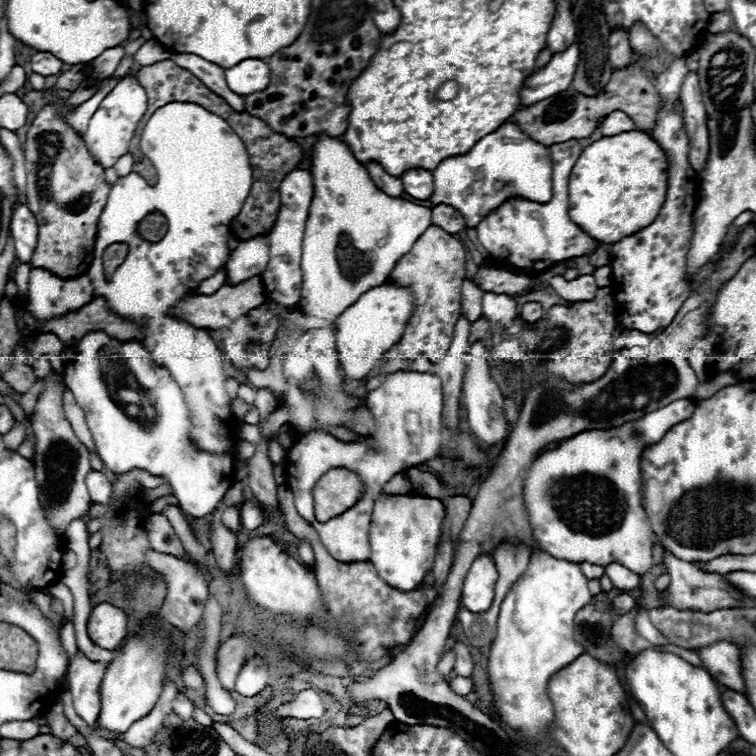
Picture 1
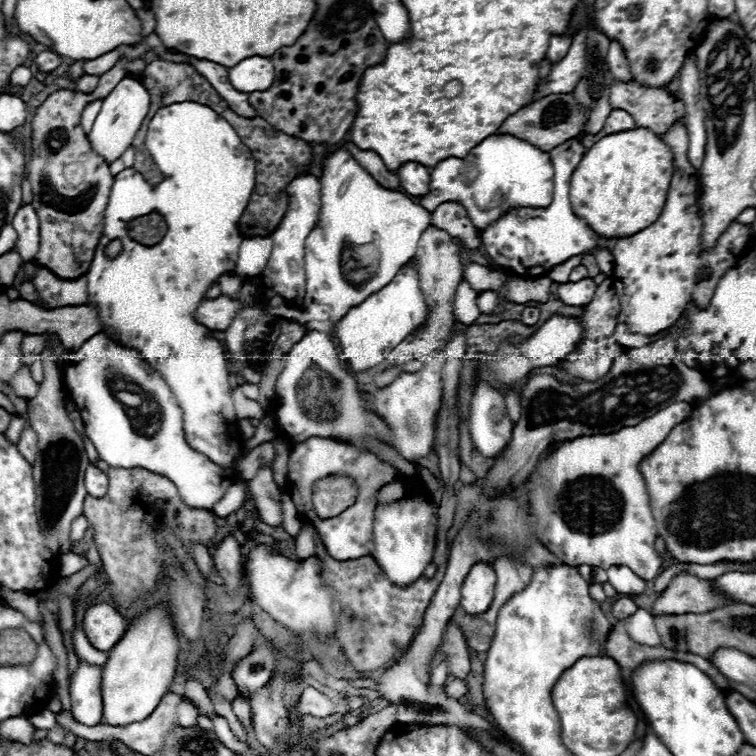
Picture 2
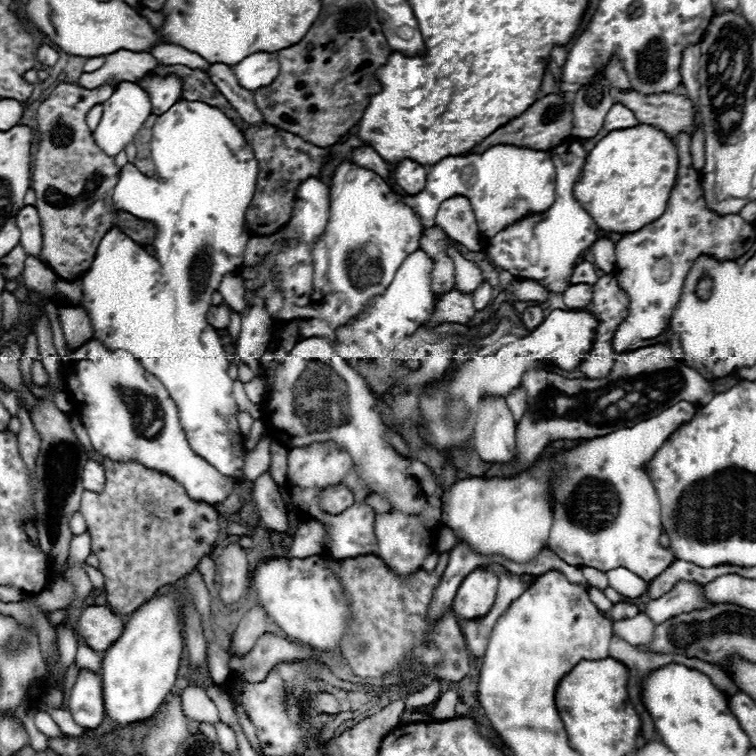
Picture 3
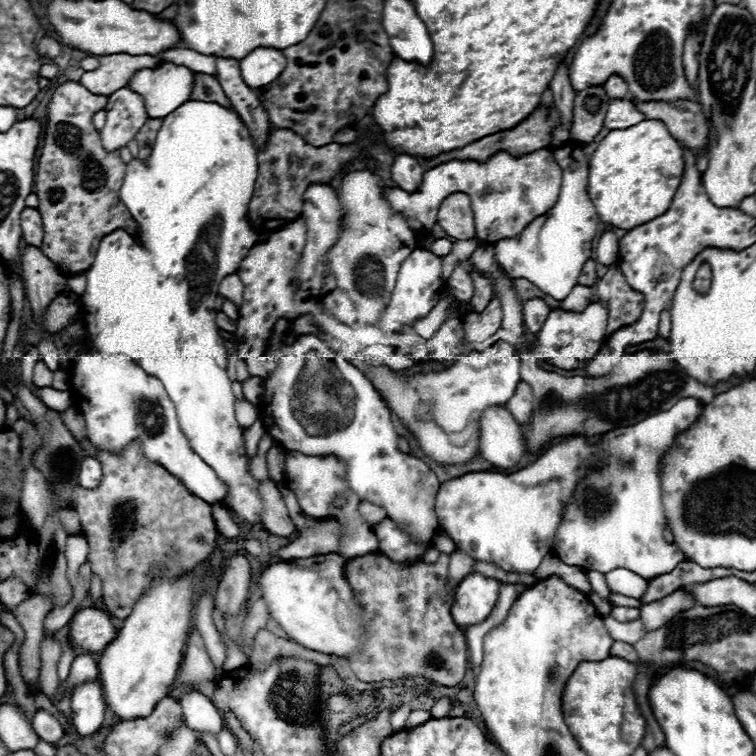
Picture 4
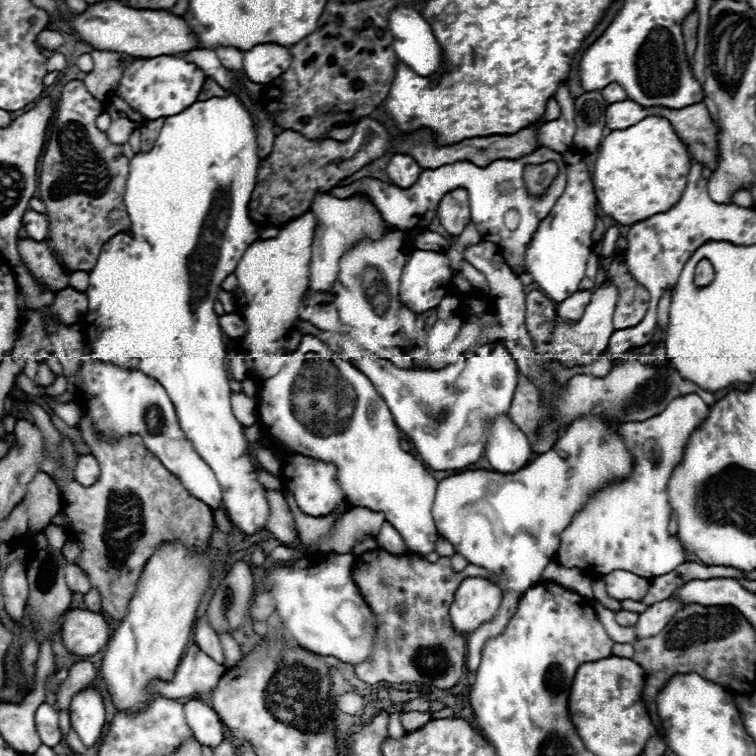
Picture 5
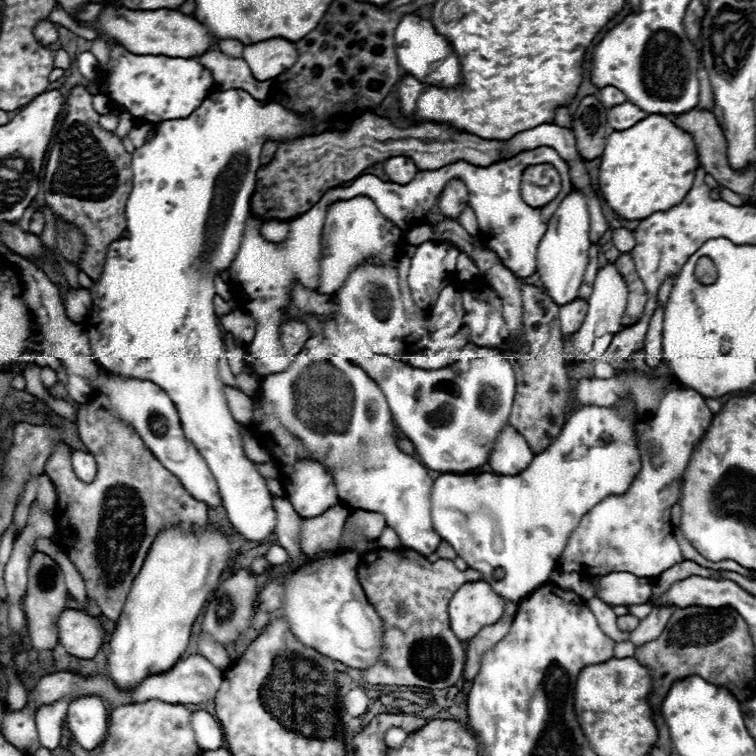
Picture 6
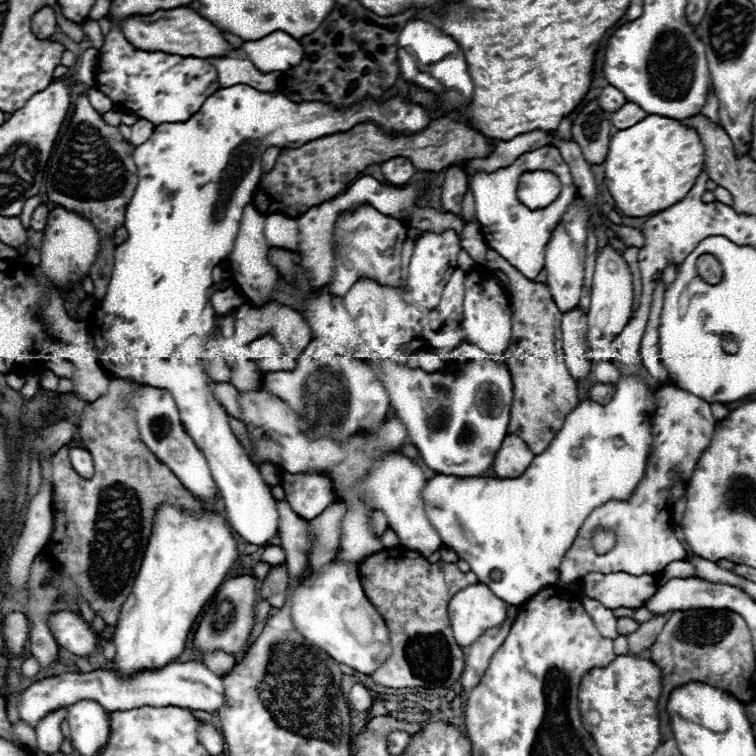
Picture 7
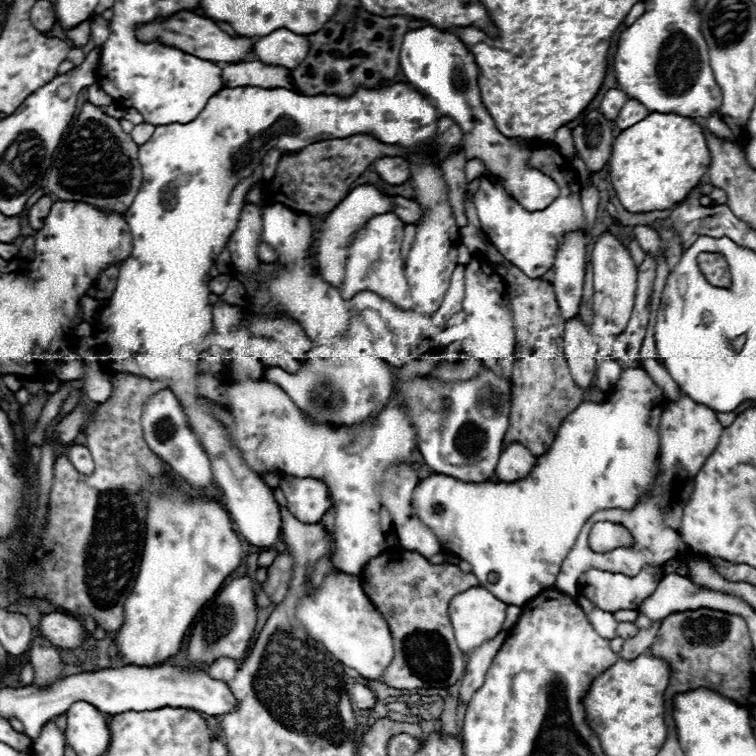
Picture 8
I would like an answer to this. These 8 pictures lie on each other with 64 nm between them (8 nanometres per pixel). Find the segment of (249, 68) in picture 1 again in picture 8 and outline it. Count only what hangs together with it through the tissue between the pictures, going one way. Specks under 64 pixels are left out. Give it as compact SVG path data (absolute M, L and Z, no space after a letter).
M276 30L260 40L254 42L252 54L266 66L284 66L284 68L294 68L302 58L306 58L306 50L310 44L306 42L306 36L298 36L290 30Z

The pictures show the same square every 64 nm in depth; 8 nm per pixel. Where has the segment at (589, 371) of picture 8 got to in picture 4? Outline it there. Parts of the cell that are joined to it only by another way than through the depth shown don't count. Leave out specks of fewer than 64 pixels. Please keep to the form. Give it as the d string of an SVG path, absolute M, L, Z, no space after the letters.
M578 284L562 300L562 310L566 310L566 312L582 312L586 306L592 304L592 300L594 300L594 288Z

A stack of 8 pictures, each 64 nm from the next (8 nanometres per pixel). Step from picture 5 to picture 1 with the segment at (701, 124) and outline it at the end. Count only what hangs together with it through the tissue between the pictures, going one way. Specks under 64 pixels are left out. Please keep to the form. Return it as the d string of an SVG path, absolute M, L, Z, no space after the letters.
M632 60L626 68L612 70L610 82L596 96L584 96L584 94L578 94L574 88L568 88L568 90L554 94L546 100L540 100L532 106L516 110L510 116L510 120L518 122L518 126L526 134L530 134L534 140L542 142L544 146L552 146L552 144L566 142L566 140L588 138L598 128L600 118L606 118L614 110L626 112L638 128L646 130L654 124L658 106L660 106L660 98L652 86L652 78L644 72L640 60Z

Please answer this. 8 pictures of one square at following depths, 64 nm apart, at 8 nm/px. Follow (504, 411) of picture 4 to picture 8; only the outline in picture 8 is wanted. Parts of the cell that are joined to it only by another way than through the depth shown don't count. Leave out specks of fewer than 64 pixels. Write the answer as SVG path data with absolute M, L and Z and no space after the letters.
M512 442L502 448L496 466L496 476L502 482L514 482L524 478L534 468L534 464L536 464L534 454L530 454L530 450L526 450L526 446L522 446L520 442Z

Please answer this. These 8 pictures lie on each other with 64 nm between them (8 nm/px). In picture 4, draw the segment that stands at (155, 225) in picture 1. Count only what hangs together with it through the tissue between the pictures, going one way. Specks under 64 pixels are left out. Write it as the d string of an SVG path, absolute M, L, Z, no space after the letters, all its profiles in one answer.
M66 82L56 88L52 100L46 106L46 122L44 122L44 140L38 156L38 168L34 176L36 196L40 200L38 212L44 222L44 242L42 252L50 258L64 276L72 276L78 272L86 272L96 256L96 250L102 238L118 228L126 228L130 236L138 236L138 224L132 214L118 200L118 190L124 180L126 164L120 160L118 152L106 152L100 142L98 130L92 126L92 116L96 110L104 108L108 96L98 96L86 90L80 82Z

